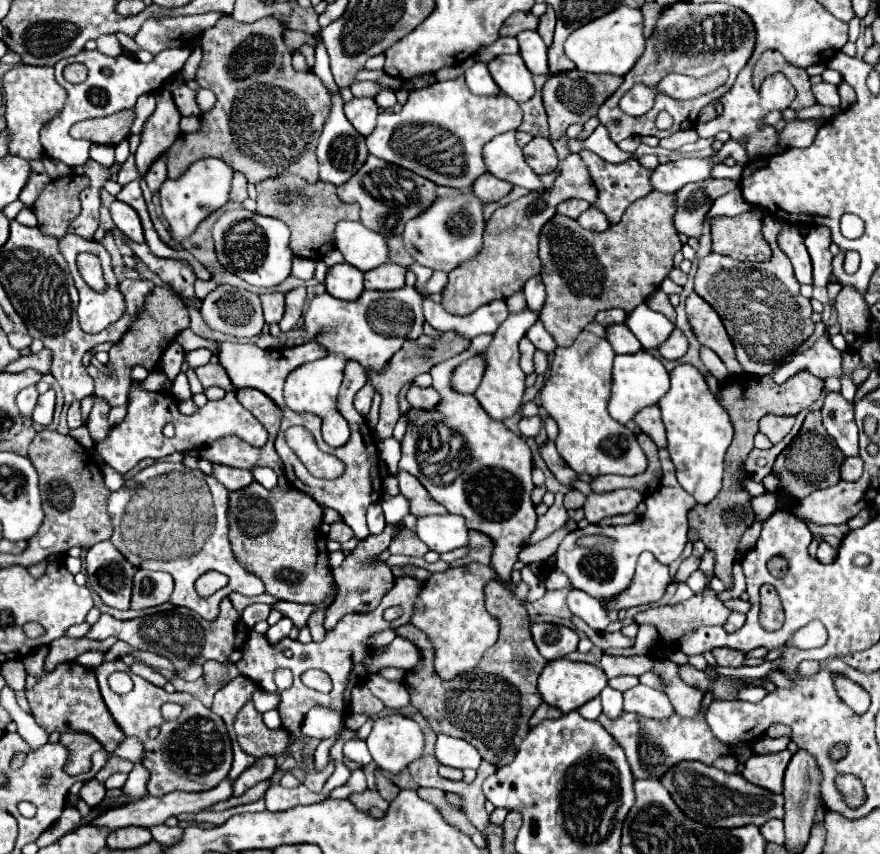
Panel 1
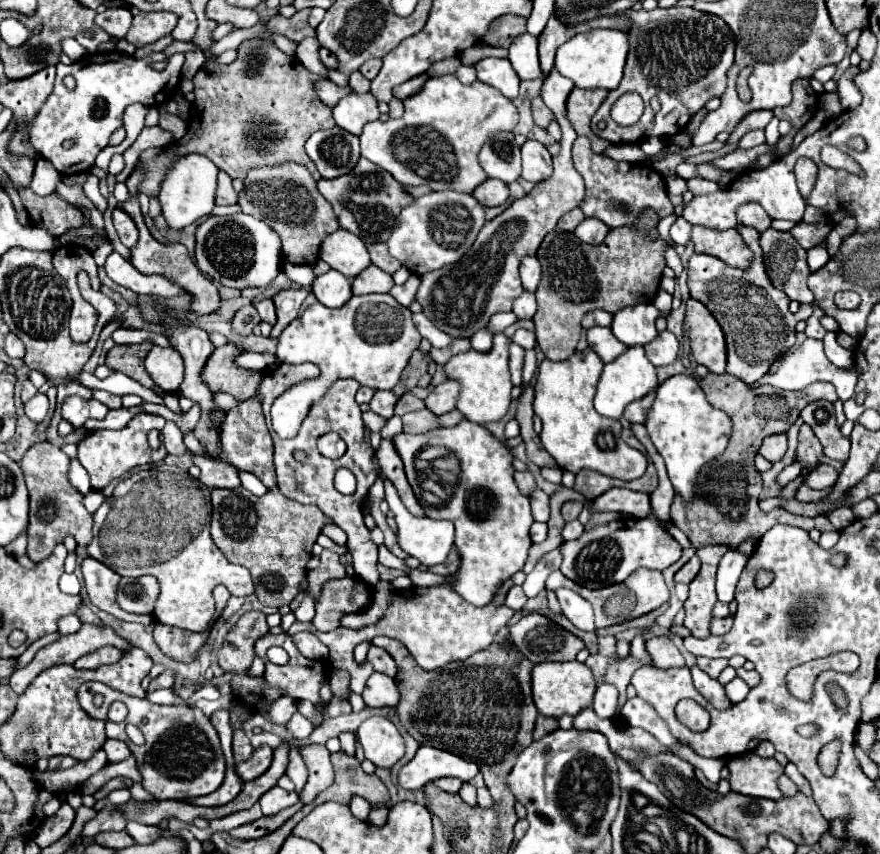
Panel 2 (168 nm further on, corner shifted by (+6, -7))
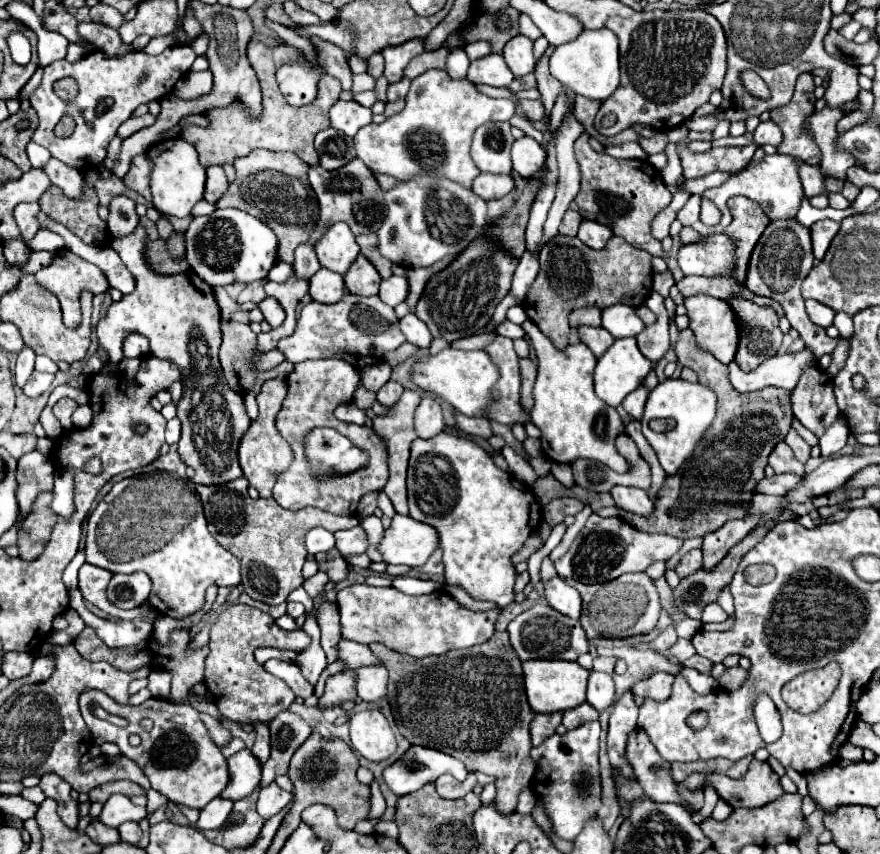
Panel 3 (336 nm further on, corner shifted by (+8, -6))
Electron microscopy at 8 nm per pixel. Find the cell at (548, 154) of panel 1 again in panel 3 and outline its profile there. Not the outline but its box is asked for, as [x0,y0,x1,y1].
[512,136,546,178]

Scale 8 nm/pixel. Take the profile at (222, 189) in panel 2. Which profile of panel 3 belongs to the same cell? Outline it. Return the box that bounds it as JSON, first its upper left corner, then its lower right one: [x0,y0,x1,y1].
[204,166,228,204]

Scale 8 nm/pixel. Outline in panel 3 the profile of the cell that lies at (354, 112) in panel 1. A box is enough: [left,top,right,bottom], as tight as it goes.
[330,100,372,136]

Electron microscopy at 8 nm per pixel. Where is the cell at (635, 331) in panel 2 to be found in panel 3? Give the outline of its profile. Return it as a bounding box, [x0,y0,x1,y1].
[602,304,644,338]

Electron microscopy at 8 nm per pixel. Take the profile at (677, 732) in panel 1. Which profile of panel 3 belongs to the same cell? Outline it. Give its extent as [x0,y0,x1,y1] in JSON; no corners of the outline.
[562,702,598,730]

